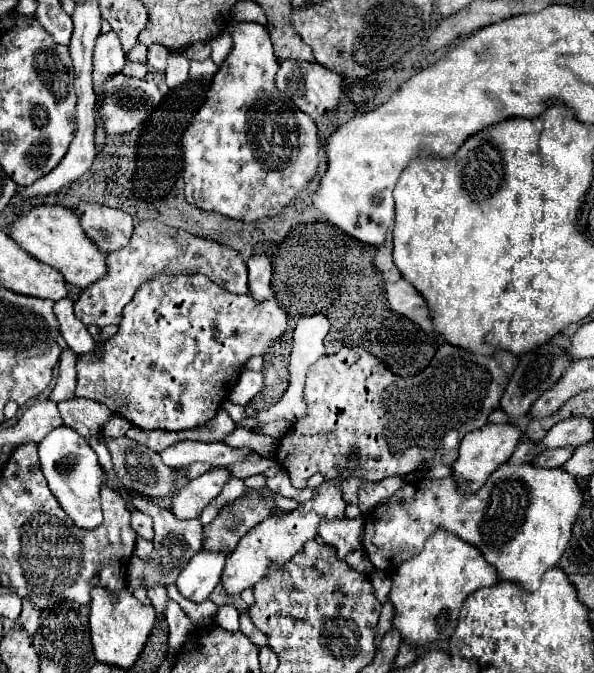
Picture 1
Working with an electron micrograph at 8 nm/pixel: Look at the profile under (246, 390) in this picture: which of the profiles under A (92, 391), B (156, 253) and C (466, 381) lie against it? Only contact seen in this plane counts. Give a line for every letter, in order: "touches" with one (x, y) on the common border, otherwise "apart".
A: touches (235, 383)
B: apart
C: apart

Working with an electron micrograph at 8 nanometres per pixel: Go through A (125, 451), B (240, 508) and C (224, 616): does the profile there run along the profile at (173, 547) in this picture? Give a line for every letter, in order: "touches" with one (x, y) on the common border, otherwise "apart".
A: touches (142, 495)
B: touches (202, 538)
C: apart

